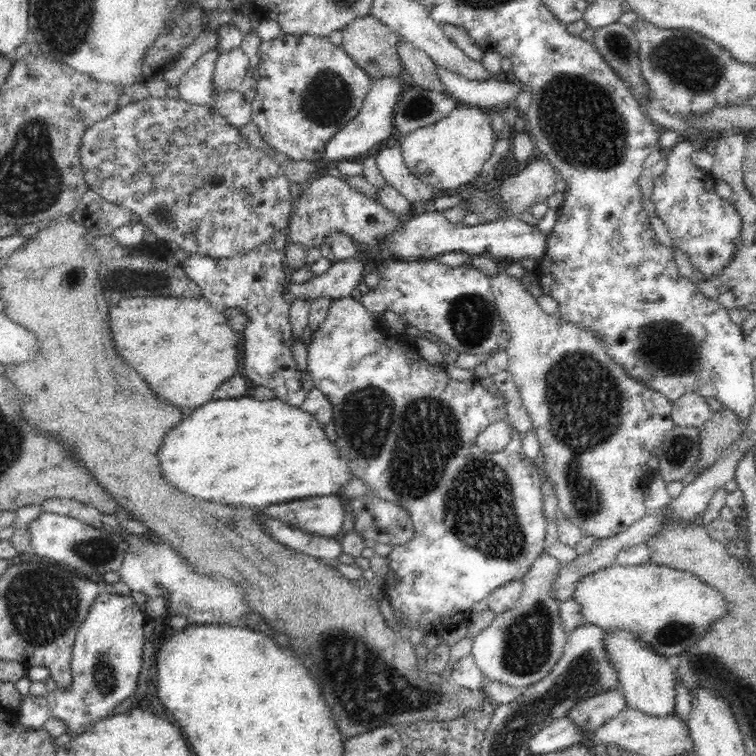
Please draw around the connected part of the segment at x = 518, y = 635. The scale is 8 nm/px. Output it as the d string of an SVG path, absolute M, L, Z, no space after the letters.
M538 555L522 578L522 594L516 604L496 615L491 624L473 638L471 655L478 669L490 681L523 689L546 678L558 664L568 638L559 615L560 602L553 596L551 588L560 565L555 556Z

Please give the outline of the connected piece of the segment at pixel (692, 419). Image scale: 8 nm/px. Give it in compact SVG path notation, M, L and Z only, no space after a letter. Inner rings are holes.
M696 392L686 393L674 400L671 417L676 426L700 428L712 416L709 401Z

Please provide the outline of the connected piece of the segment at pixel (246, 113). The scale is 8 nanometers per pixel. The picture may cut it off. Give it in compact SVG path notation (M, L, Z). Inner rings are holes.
M213 90L212 108L220 112L232 126L240 128L252 123L251 103L247 103L242 95L243 90L219 94Z

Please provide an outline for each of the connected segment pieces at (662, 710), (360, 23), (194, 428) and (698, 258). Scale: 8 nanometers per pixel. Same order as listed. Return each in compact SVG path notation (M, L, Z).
M608 630L604 634L606 655L615 665L618 679L623 688L629 708L634 708L646 716L662 718L675 714L676 690L675 670L670 666L667 656L658 654L652 647L646 646L629 630Z
M368 14L352 20L342 30L341 47L346 54L371 78L384 76L403 76L403 64L398 54L398 40L400 36L392 32L376 17Z
M213 398L164 436L158 468L188 496L220 504L266 508L296 498L336 495L353 476L322 426L313 414L278 398Z
M682 135L678 143L666 150L667 167L665 171L654 178L654 192L650 197L651 204L656 207L656 215L668 229L671 235L672 246L686 253L692 262L693 269L699 270L705 276L722 273L723 269L735 258L741 243L742 218L738 215L732 202L723 200L716 194L715 177L707 170L698 168L692 162L692 156L697 148L697 143L692 143L694 137Z

